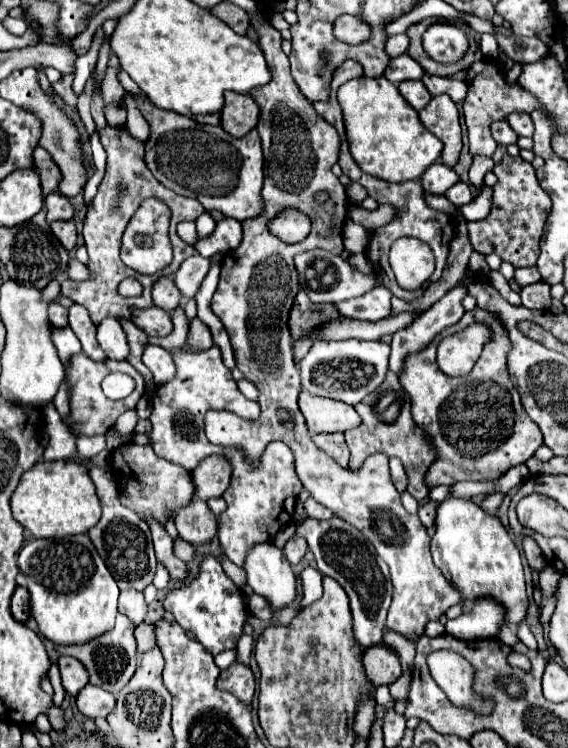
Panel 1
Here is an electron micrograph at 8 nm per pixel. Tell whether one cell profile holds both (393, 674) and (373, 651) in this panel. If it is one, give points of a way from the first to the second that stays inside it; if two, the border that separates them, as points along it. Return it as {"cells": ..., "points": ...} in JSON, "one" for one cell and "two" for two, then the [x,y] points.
{"cells":"one","points":[[377,667]]}

